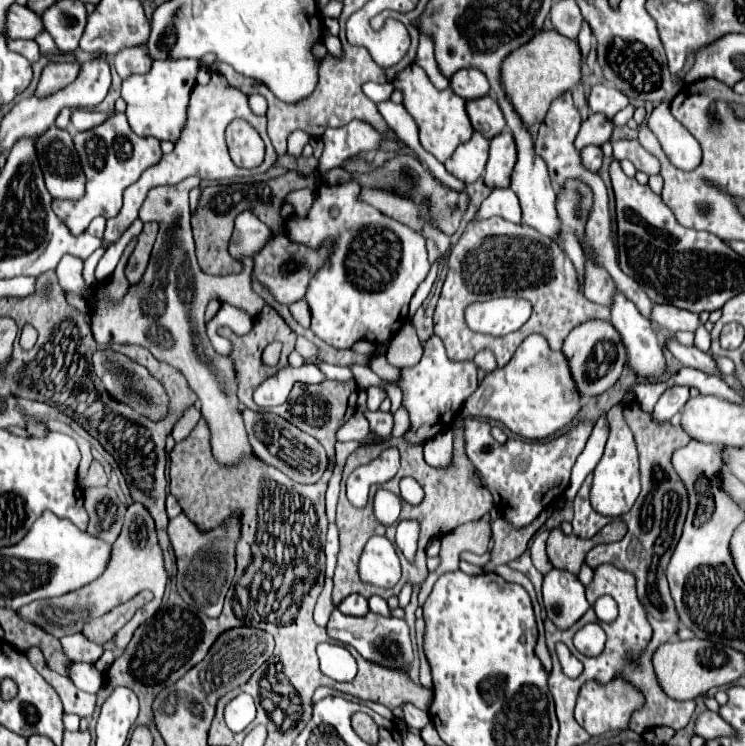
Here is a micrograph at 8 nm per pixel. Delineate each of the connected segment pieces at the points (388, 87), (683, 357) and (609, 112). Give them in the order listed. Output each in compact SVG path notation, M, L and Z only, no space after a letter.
M368 82L362 86L364 94L374 100L374 102L386 102L390 100L392 92L394 92L394 86L392 84L376 84L376 82Z
M672 340L672 342L666 342L666 348L668 348L668 350L674 354L674 358L678 358L684 366L702 370L702 372L712 374L712 376L722 376L720 370L718 370L716 360L714 360L710 354L700 352L696 346L688 348L688 346L682 346L678 340Z
M598 84L592 88L588 96L588 106L592 112L604 112L608 118L612 118L618 110L628 106L628 98L612 86Z

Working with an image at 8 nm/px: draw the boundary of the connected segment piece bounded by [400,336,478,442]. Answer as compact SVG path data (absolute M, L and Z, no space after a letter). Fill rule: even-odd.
M432 336L424 344L424 356L420 364L412 368L402 368L402 402L410 412L412 418L412 430L408 430L408 440L410 442L422 442L430 440L438 432L444 432L452 426L456 414L460 412L460 406L464 400L478 388L478 378L476 378L476 366L470 366L470 362L450 362L444 360L444 354L440 350L440 338Z

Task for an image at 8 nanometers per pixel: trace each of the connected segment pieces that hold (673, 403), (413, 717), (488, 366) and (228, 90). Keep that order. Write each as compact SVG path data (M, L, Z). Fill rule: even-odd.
M673 386L673 388L668 388L662 394L660 400L658 400L658 404L654 406L654 418L658 422L670 420L680 410L680 406L686 404L688 398L690 398L690 388L686 386Z
M404 704L404 720L414 730L422 730L426 724L430 724L428 712L424 712L412 704Z
M480 352L480 354L476 354L474 364L476 364L482 372L486 372L486 374L496 370L496 360L494 360L494 356L492 356L490 352Z
M212 72L212 80L210 84L206 86L200 86L196 84L196 88L192 90L192 96L190 96L190 104L188 104L188 118L186 118L186 126L180 134L180 138L176 140L174 144L174 150L170 154L164 154L162 160L148 168L140 180L136 184L132 184L126 192L124 192L124 206L120 210L120 214L112 220L106 222L106 232L104 232L104 246L100 246L100 250L96 250L90 258L86 258L84 262L84 280L88 284L88 288L92 288L96 284L96 278L94 278L94 270L96 270L96 264L98 260L104 256L106 248L110 244L114 244L130 226L132 222L138 218L138 210L148 194L150 188L154 186L164 186L164 184L178 184L182 182L184 178L188 176L200 176L204 180L222 180L222 178L234 178L234 176L252 176L252 174L260 174L260 172L266 172L270 166L274 166L276 162L276 152L270 144L270 138L266 134L266 116L256 116L250 106L248 106L248 96L236 88L232 88L226 78L218 72ZM234 118L244 118L248 120L262 136L262 140L266 142L266 158L264 162L258 166L258 168L252 168L252 170L246 170L246 168L238 168L230 154L228 154L228 146L226 146L226 138L224 138L224 130L226 126L234 120Z

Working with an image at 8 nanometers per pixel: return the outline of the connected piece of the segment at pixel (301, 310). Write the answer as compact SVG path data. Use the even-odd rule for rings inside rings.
M300 300L300 302L294 302L290 306L290 312L294 314L294 318L304 326L304 328L310 328L310 322L312 322L312 312L310 312L310 306L306 300Z

